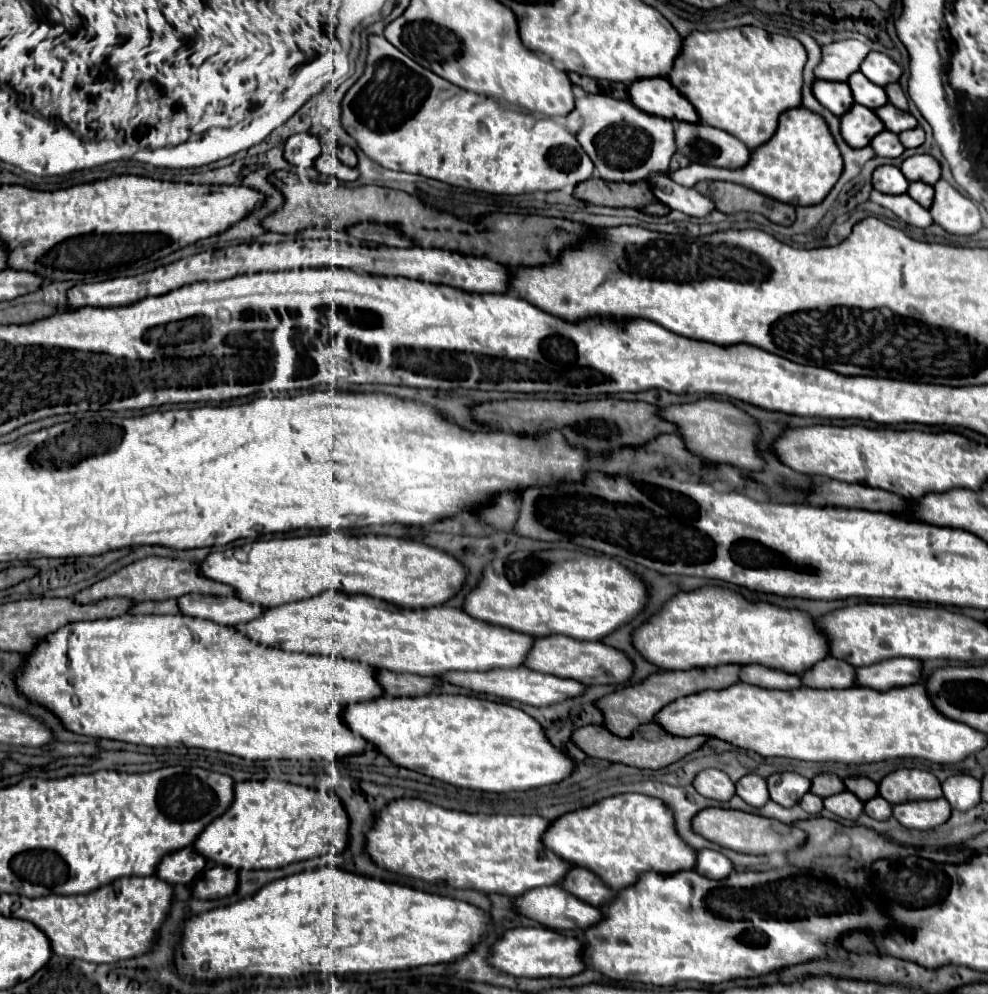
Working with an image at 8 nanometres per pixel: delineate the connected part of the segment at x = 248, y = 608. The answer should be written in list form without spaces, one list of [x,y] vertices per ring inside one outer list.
[[[187,594],[177,598],[183,616],[211,620],[219,626],[235,626],[257,618],[263,608],[257,604],[247,604],[235,596],[201,596]]]

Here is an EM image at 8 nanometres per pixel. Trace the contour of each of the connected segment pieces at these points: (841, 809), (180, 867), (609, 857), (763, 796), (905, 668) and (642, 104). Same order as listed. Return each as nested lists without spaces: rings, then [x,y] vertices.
[[[843,790],[835,796],[829,796],[825,798],[825,808],[845,820],[857,820],[859,814],[863,812],[863,802],[849,790]]]
[[[183,848],[161,860],[157,866],[157,876],[169,884],[189,886],[205,868],[207,860],[201,854],[197,854],[193,848]]]
[[[617,794],[603,798],[593,806],[563,814],[547,828],[543,842],[547,844],[547,848],[551,848],[557,856],[565,858],[567,862],[593,870],[607,886],[613,886],[615,892],[639,882],[639,874],[645,872],[673,874],[675,870],[691,870],[695,868],[697,862],[697,850],[693,850],[687,842],[683,842],[675,830],[673,810],[659,798],[651,798],[645,794]]]
[[[757,774],[743,776],[735,786],[737,786],[737,796],[741,796],[749,806],[761,808],[769,800],[767,782],[765,782],[765,778],[761,778]]]
[[[889,658],[871,666],[855,668],[855,686],[875,688],[879,692],[917,682],[921,682],[921,662],[913,658]]]
[[[645,78],[629,84],[629,96],[635,106],[647,110],[647,114],[659,114],[667,120],[699,122],[699,116],[691,102],[671,86],[667,78]]]

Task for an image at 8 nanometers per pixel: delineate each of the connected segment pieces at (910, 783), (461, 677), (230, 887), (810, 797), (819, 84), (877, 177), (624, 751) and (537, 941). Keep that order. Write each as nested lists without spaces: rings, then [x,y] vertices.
[[[895,770],[879,782],[879,796],[889,804],[901,804],[909,800],[933,800],[941,798],[939,780],[927,770]]]
[[[525,666],[519,668],[505,668],[505,670],[487,670],[487,672],[459,672],[459,670],[451,670],[447,674],[441,674],[439,678],[443,678],[443,682],[455,684],[455,686],[463,686],[469,688],[473,692],[483,692],[483,694],[493,694],[497,698],[503,700],[517,700],[521,704],[529,704],[529,706],[549,706],[567,698],[575,698],[579,696],[585,686],[573,680],[565,680],[565,678],[557,678],[551,674],[541,674],[541,672],[533,672]]]
[[[213,866],[207,868],[193,882],[193,896],[201,900],[217,900],[235,894],[237,886],[239,886],[239,874],[235,868]]]
[[[807,792],[807,794],[801,798],[799,806],[801,806],[805,812],[809,812],[811,816],[819,816],[819,812],[823,810],[823,798]]]
[[[817,80],[813,86],[813,94],[827,110],[831,110],[837,116],[843,116],[855,102],[851,98],[851,88],[847,86],[847,82]]]
[[[879,166],[873,172],[873,188],[883,194],[905,194],[909,182],[897,166]]]
[[[647,724],[643,728],[639,728],[633,736],[629,738],[617,738],[611,732],[607,732],[607,728],[603,726],[583,726],[577,728],[571,734],[571,740],[577,748],[581,748],[587,756],[593,758],[601,758],[601,760],[609,760],[609,762],[619,762],[625,766],[635,766],[635,768],[649,768],[649,770],[659,770],[665,768],[677,760],[681,760],[683,756],[687,756],[689,752],[697,750],[707,738],[705,736],[691,736],[691,738],[679,738],[679,736],[671,736],[667,734],[661,726],[657,724]]]
[[[513,928],[507,930],[493,944],[493,956],[489,958],[491,966],[511,974],[511,976],[525,976],[525,978],[567,978],[575,976],[585,970],[583,966],[583,940],[571,934],[563,934],[549,928]]]

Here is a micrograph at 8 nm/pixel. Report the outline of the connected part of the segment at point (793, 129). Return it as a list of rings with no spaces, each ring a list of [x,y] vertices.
[[[799,106],[783,112],[779,118],[779,128],[769,142],[759,146],[751,154],[751,162],[741,170],[725,170],[703,164],[689,164],[687,168],[679,168],[669,172],[669,178],[681,186],[695,186],[701,180],[727,180],[735,184],[743,184],[751,190],[767,194],[769,198],[777,198],[779,202],[791,206],[813,206],[819,204],[835,186],[843,172],[843,158],[831,132],[819,114]]]

